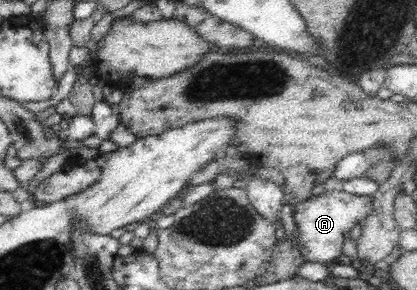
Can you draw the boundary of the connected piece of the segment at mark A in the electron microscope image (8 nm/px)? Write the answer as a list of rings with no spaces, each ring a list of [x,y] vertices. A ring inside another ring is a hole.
[[[336,188],[319,195],[311,195],[307,200],[295,204],[293,218],[299,232],[299,248],[305,262],[326,263],[343,260],[343,242],[355,224],[363,225],[372,212],[373,196],[359,196]]]

